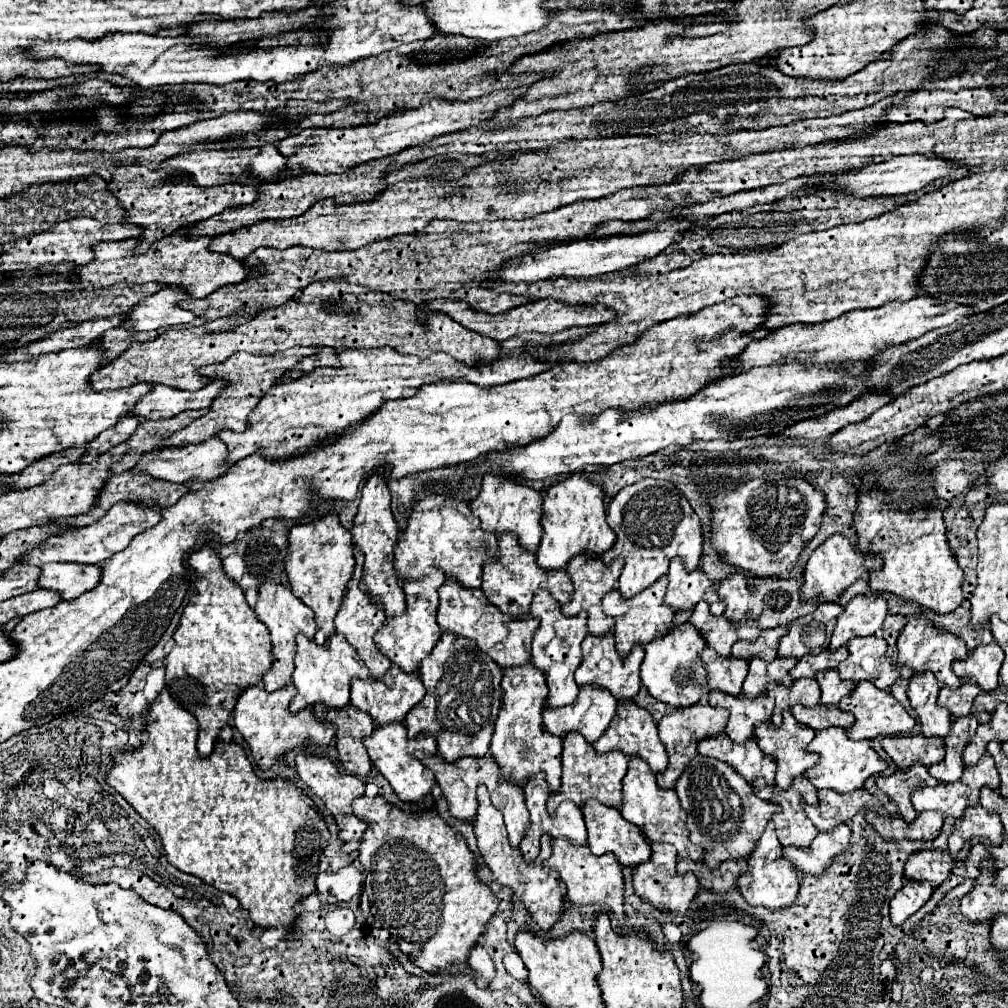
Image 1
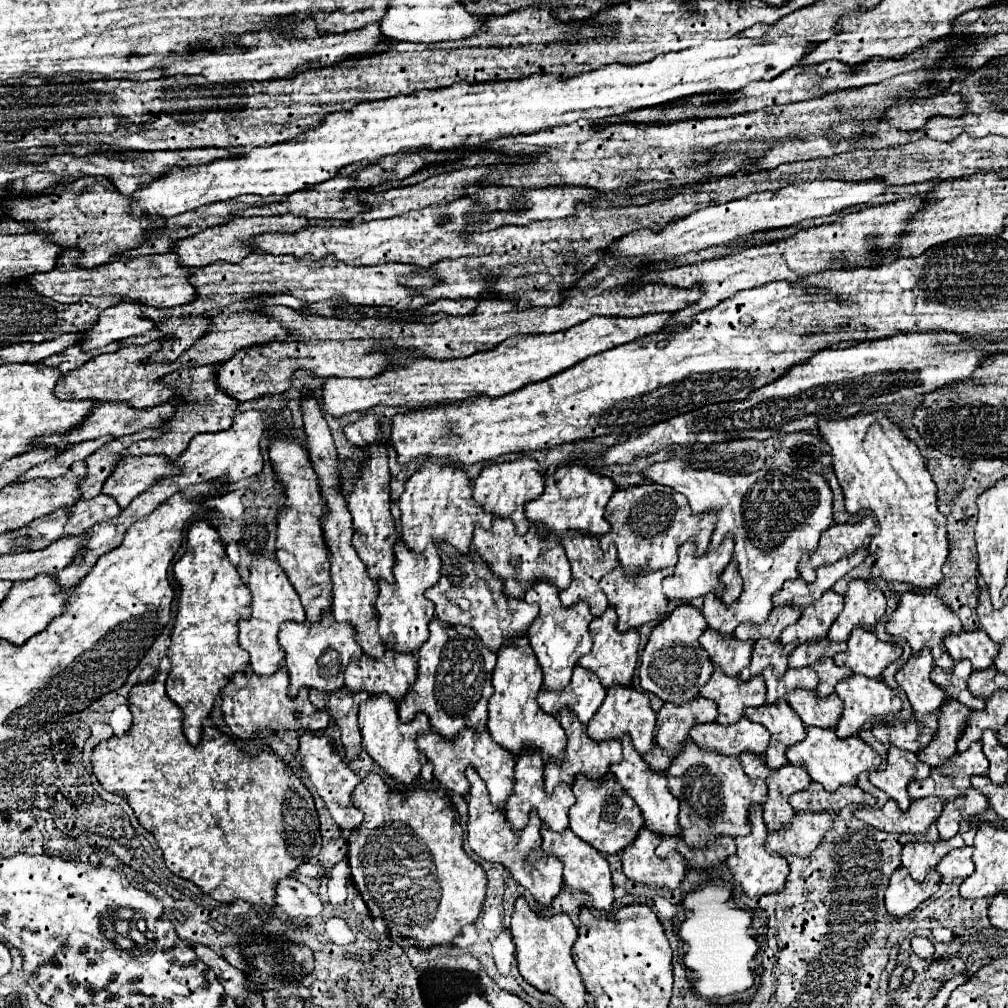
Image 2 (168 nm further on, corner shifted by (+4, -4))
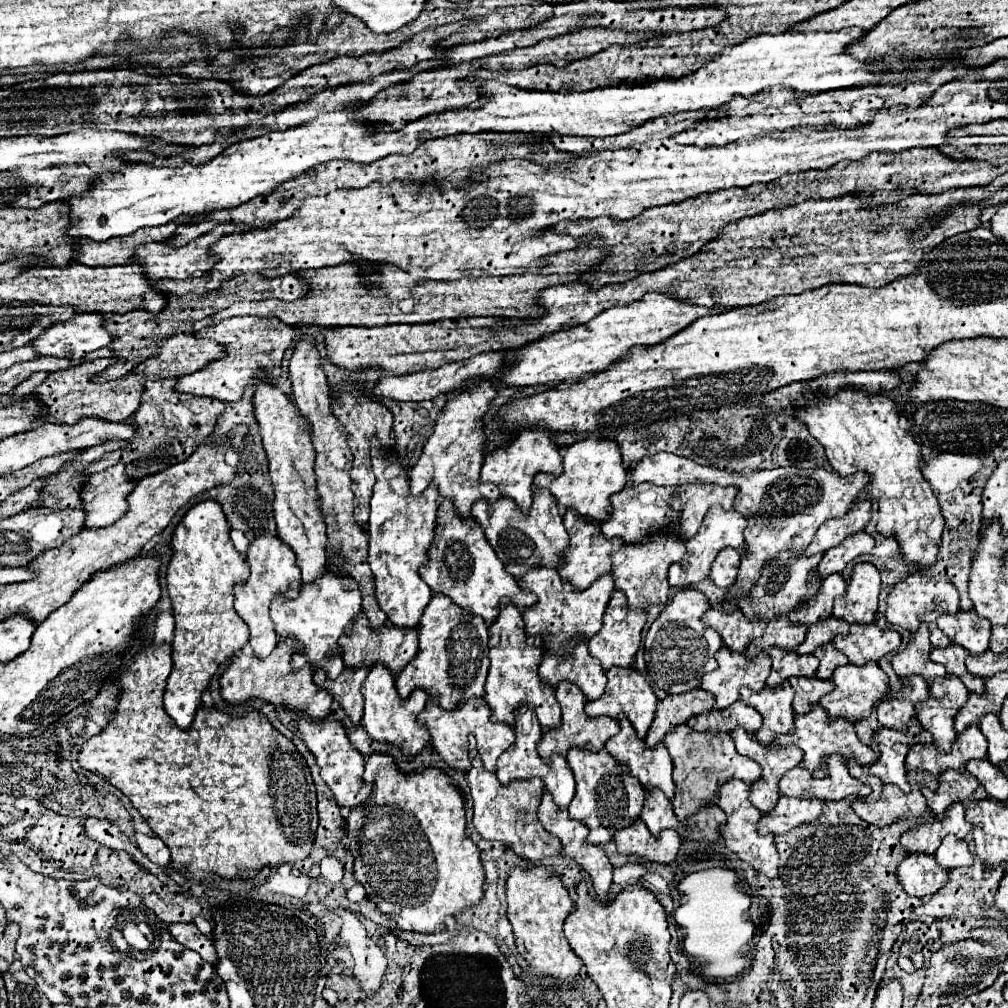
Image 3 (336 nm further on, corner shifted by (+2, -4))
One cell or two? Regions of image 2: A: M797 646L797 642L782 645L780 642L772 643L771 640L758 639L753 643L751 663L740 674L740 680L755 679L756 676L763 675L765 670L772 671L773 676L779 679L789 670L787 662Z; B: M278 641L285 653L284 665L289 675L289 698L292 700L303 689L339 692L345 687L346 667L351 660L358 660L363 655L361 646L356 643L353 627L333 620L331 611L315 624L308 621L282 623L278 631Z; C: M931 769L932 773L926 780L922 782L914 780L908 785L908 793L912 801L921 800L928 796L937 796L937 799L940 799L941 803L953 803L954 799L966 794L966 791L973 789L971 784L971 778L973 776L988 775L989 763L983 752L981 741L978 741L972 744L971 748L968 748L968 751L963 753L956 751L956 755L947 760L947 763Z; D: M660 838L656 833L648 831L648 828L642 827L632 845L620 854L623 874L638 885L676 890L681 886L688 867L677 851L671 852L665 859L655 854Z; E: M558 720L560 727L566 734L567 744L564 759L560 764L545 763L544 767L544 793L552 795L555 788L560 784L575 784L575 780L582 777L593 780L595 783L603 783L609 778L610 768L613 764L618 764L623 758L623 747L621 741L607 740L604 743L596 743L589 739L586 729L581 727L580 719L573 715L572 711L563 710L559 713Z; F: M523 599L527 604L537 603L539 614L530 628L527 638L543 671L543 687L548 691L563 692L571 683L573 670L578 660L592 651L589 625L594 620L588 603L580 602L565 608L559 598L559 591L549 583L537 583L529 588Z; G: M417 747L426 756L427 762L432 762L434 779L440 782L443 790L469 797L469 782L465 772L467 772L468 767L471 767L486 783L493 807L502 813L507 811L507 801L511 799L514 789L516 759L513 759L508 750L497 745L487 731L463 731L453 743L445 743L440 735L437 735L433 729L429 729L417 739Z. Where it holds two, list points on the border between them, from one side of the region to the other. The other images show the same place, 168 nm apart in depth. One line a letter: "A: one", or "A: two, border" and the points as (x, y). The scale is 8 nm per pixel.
A: one
B: one
C: one
D: one
E: one
F: one
G: one

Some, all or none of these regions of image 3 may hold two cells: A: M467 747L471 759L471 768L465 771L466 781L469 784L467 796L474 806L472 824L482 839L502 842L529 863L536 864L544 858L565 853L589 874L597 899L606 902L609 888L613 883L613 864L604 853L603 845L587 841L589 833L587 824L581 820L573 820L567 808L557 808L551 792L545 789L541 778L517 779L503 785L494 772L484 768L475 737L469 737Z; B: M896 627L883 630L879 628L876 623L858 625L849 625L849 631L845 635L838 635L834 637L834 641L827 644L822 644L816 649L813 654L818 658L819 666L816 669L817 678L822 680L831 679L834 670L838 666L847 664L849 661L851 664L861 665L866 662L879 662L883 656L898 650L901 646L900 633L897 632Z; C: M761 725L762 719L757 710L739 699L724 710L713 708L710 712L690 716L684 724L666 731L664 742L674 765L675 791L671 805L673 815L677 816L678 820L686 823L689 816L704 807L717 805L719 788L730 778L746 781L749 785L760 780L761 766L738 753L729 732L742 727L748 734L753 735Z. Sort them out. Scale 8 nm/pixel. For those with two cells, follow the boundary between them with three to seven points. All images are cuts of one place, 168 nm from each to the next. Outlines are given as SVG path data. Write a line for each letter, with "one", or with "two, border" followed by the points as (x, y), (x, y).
A: two, border (544, 788), (540, 795), (537, 816), (540, 823), (559, 839), (563, 852)
B: two, border (831, 642), (840, 651), (849, 660)
C: two, border (685, 722), (688, 726), (700, 731), (709, 728), (728, 733)

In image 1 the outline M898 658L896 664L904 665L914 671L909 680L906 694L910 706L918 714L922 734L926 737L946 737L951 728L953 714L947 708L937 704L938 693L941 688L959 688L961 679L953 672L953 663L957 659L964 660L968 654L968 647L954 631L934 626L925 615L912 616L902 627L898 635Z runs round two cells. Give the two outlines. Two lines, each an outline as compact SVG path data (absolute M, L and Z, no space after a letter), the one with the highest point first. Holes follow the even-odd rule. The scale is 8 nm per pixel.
M914 615L902 627L898 635L897 646L898 658L896 664L898 666L904 665L913 670L914 673L933 672L941 688L959 688L961 679L953 672L953 663L957 659L964 660L969 649L967 644L954 631L937 628L925 615Z
M929 671L913 675L906 694L910 706L918 714L922 734L943 739L950 731L953 714L937 704L941 686L938 685L936 675Z

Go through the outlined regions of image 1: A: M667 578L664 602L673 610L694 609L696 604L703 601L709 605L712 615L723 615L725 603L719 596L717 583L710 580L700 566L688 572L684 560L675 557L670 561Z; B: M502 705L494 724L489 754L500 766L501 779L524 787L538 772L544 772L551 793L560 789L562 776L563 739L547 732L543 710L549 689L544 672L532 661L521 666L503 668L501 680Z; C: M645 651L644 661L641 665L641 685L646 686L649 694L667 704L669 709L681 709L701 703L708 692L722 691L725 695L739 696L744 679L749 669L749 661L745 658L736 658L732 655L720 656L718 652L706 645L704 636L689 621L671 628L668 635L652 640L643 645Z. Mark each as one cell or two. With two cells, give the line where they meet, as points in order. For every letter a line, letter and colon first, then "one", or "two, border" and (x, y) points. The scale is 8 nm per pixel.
A: one
B: one
C: two, border (706, 645), (699, 652), (699, 657), (706, 672), (708, 687), (711, 690)

